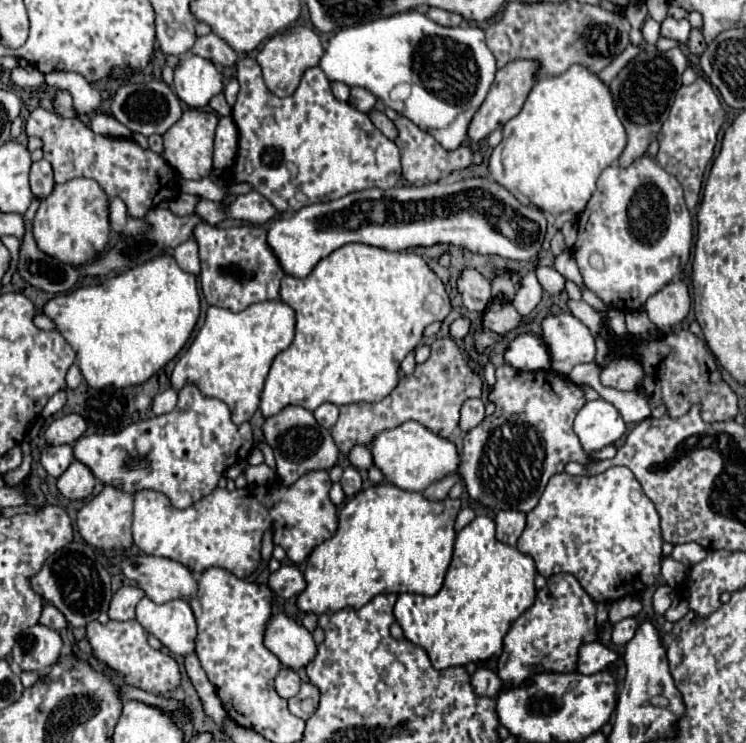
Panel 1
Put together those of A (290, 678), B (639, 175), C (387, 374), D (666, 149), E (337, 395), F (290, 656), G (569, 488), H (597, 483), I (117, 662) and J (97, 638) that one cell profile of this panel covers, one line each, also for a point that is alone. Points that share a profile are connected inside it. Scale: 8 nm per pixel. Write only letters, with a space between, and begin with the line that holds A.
A
B
C E
D
F
G H
I J

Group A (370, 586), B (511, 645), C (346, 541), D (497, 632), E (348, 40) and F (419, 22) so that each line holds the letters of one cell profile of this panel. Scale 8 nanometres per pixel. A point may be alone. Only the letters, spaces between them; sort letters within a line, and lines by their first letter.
A C
B
D
E F

